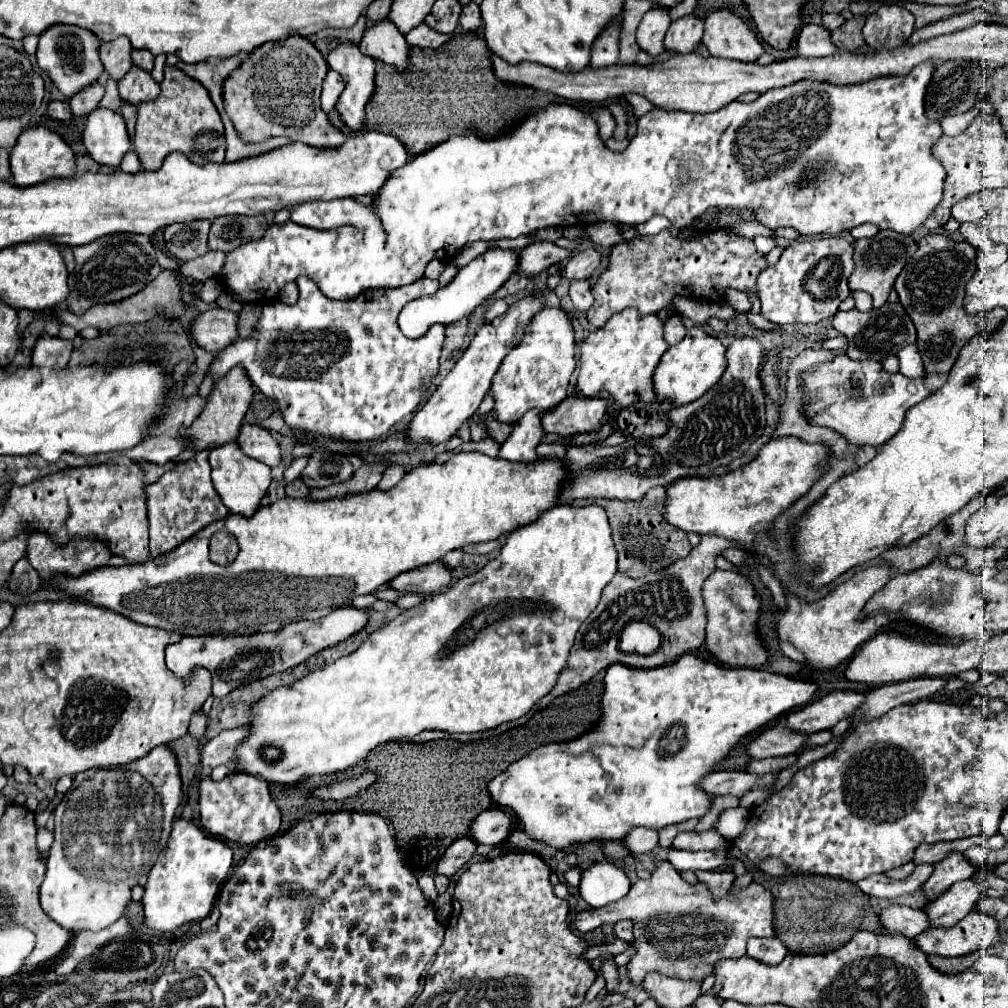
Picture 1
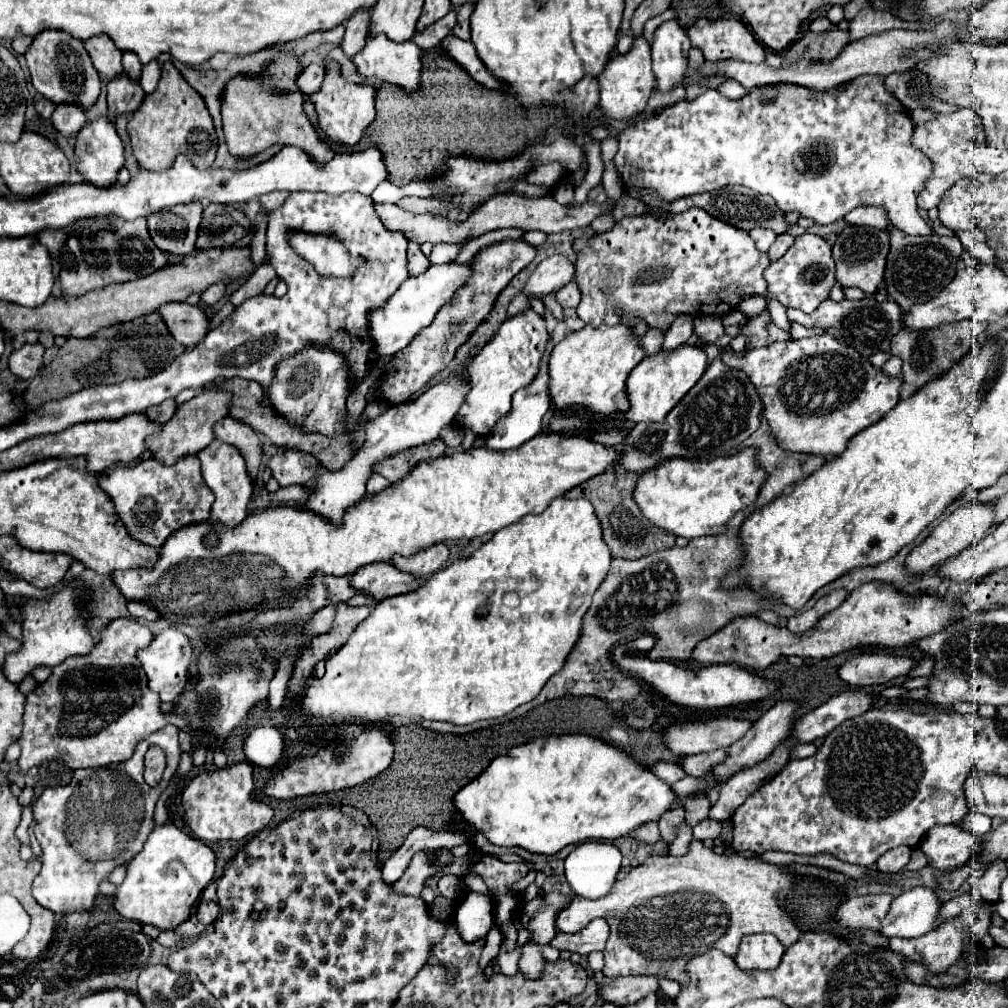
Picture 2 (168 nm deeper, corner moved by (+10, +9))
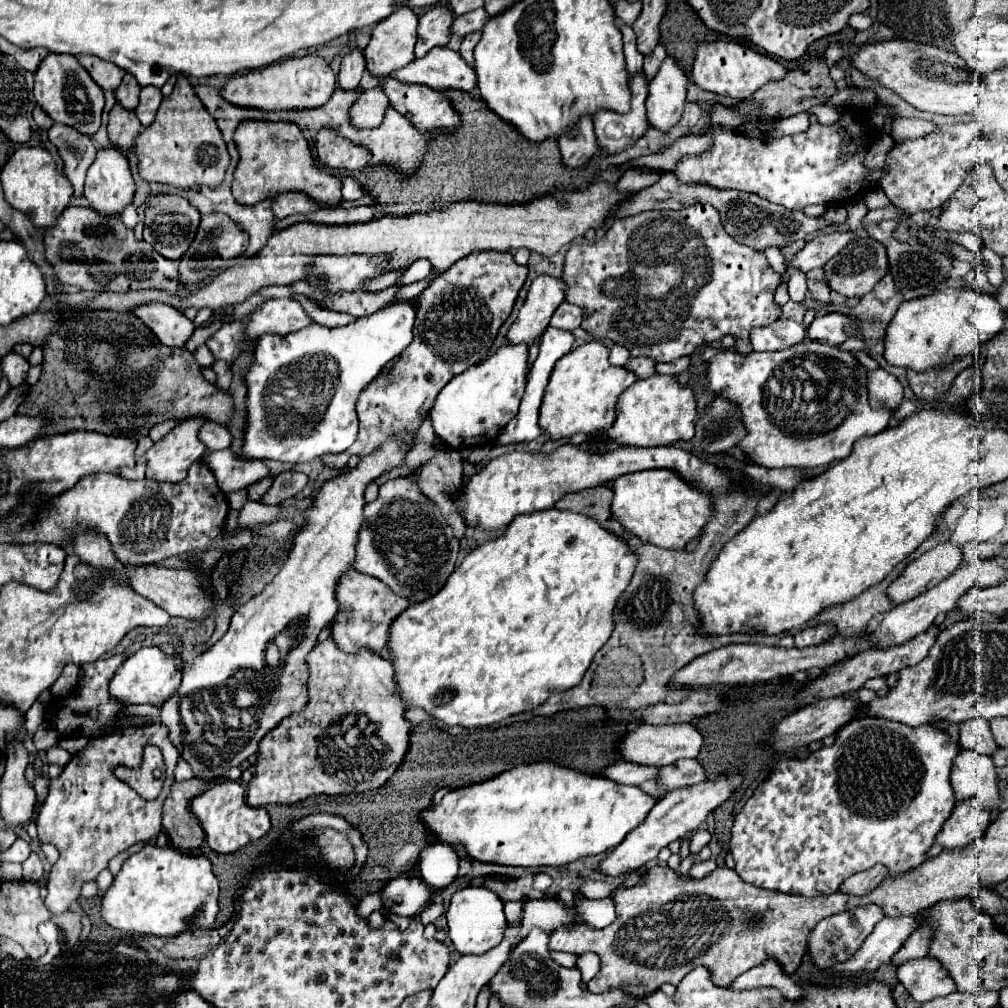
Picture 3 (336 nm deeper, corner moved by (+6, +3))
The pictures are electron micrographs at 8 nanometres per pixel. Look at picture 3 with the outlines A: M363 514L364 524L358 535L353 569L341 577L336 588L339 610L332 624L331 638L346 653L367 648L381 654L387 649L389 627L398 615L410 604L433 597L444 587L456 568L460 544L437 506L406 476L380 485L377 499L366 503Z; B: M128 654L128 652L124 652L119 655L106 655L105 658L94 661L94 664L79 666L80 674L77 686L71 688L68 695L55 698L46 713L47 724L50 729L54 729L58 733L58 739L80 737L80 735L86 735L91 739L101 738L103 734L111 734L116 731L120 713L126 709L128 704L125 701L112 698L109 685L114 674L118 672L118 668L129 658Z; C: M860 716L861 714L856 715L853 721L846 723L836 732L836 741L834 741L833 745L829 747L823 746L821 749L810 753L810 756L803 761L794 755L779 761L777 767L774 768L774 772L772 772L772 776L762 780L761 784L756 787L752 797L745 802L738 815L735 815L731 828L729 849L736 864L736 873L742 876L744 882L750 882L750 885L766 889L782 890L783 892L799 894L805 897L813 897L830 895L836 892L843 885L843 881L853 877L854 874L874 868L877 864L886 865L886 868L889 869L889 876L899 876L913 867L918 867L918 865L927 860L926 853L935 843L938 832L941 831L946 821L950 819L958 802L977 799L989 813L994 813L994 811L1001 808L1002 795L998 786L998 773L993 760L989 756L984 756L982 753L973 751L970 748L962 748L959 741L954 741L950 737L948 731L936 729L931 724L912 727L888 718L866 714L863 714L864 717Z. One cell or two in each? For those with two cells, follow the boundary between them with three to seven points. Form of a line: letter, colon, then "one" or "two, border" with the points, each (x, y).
A: two, border (353, 568), (385, 582), (395, 592), (405, 596), (411, 603)
B: one
C: two, border (963, 748), (953, 759), (949, 775), (953, 793), (958, 801)

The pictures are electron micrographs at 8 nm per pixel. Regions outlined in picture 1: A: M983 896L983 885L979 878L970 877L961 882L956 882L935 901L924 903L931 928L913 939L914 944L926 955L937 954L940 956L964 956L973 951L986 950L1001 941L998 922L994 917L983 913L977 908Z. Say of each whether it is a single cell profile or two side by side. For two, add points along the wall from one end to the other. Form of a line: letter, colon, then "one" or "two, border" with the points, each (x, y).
A: two, border (976, 908), (974, 907), (968, 911), (949, 927), (931, 927)

